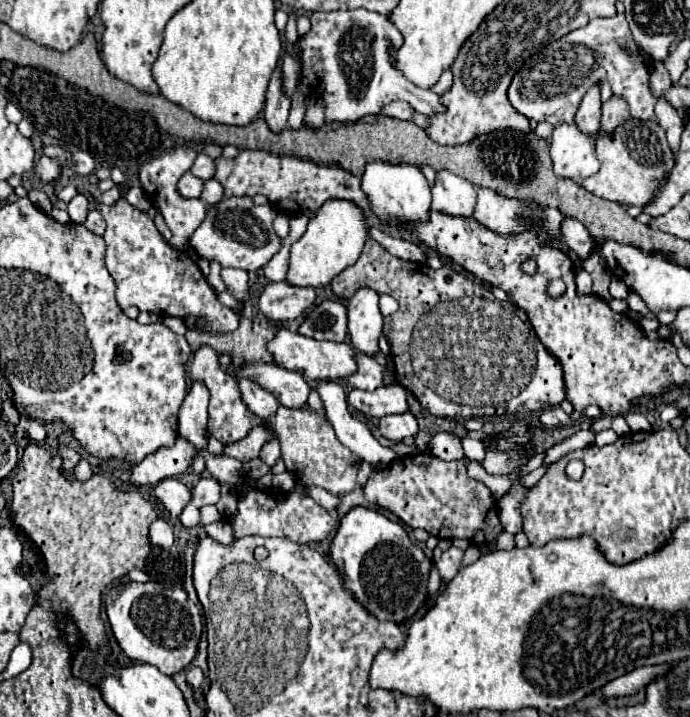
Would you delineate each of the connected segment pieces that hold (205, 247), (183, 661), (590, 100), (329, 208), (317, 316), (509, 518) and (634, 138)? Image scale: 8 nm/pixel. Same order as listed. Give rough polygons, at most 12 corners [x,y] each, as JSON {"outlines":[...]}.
{"outlines":[[[222,199],[190,237],[222,267],[262,269],[282,249],[270,205]],[[120,583],[120,649],[166,675],[190,665],[202,617],[184,589]],[[600,87],[584,95],[576,125],[586,135],[600,131]],[[326,201],[290,249],[286,283],[324,287],[368,239],[362,211]],[[324,301],[298,331],[318,341],[346,339],[346,307]],[[514,481],[498,503],[498,517],[508,533],[522,529],[524,487]],[[656,121],[596,135],[600,171],[582,187],[644,207],[674,167]]]}

